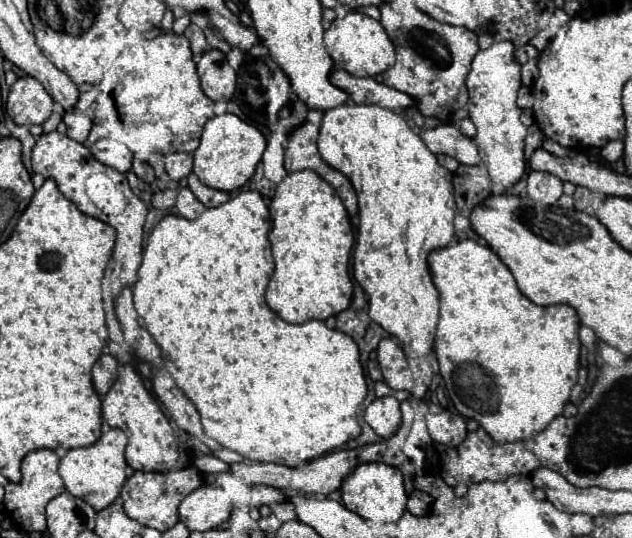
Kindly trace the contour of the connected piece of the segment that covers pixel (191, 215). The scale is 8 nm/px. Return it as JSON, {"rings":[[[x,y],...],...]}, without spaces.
{"rings":[[[185,188],[177,196],[177,212],[179,212],[179,216],[183,216],[187,220],[195,220],[199,214],[205,212],[205,206],[201,206],[201,202],[195,200],[191,190]]]}

